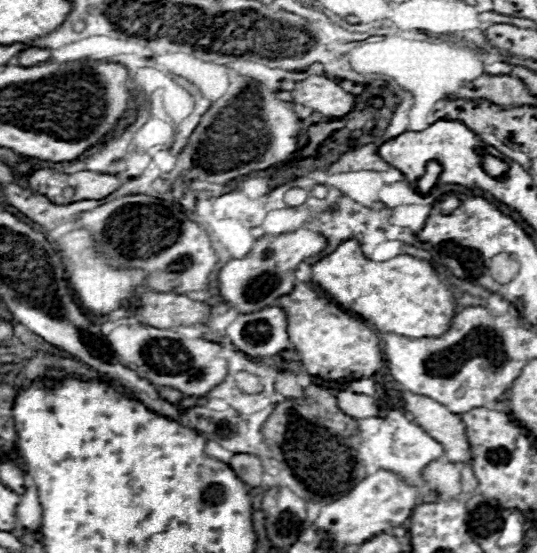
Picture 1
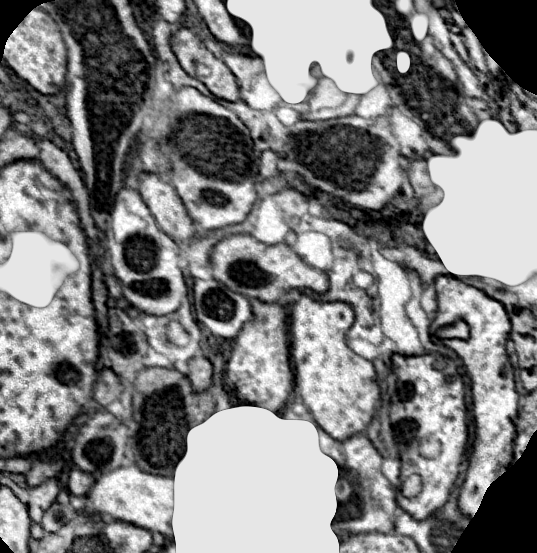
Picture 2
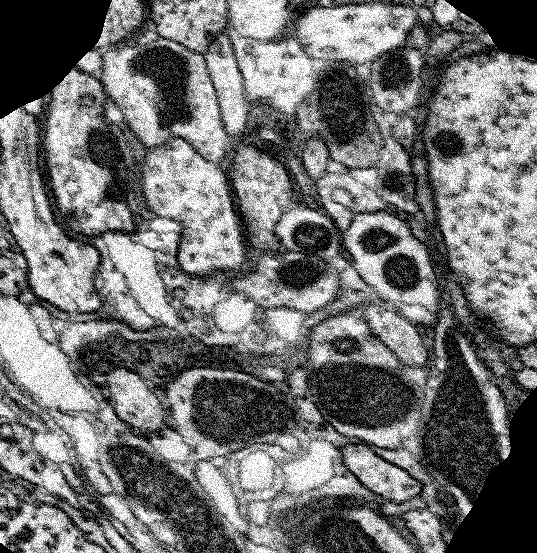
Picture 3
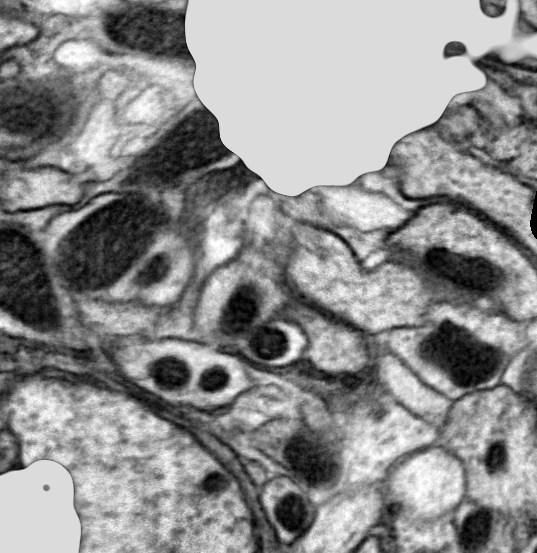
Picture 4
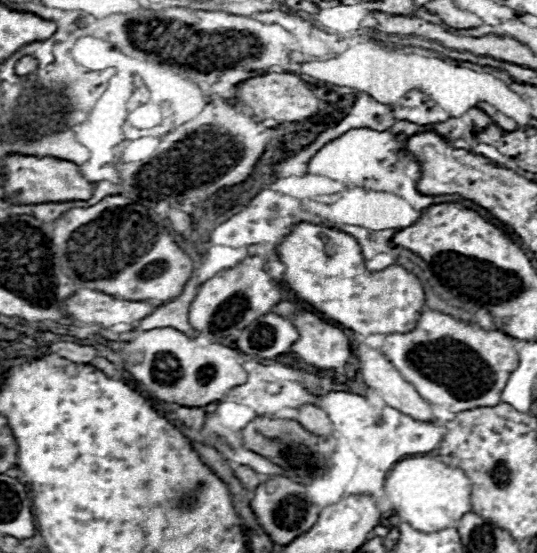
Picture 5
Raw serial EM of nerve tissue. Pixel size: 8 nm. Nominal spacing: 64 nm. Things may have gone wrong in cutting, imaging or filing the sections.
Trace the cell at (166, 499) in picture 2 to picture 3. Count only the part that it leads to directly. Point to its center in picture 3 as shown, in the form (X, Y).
(355, 32)

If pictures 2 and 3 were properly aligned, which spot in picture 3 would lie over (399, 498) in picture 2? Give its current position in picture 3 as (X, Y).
(95, 87)

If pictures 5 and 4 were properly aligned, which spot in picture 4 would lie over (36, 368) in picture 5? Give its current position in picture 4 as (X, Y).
(33, 379)

